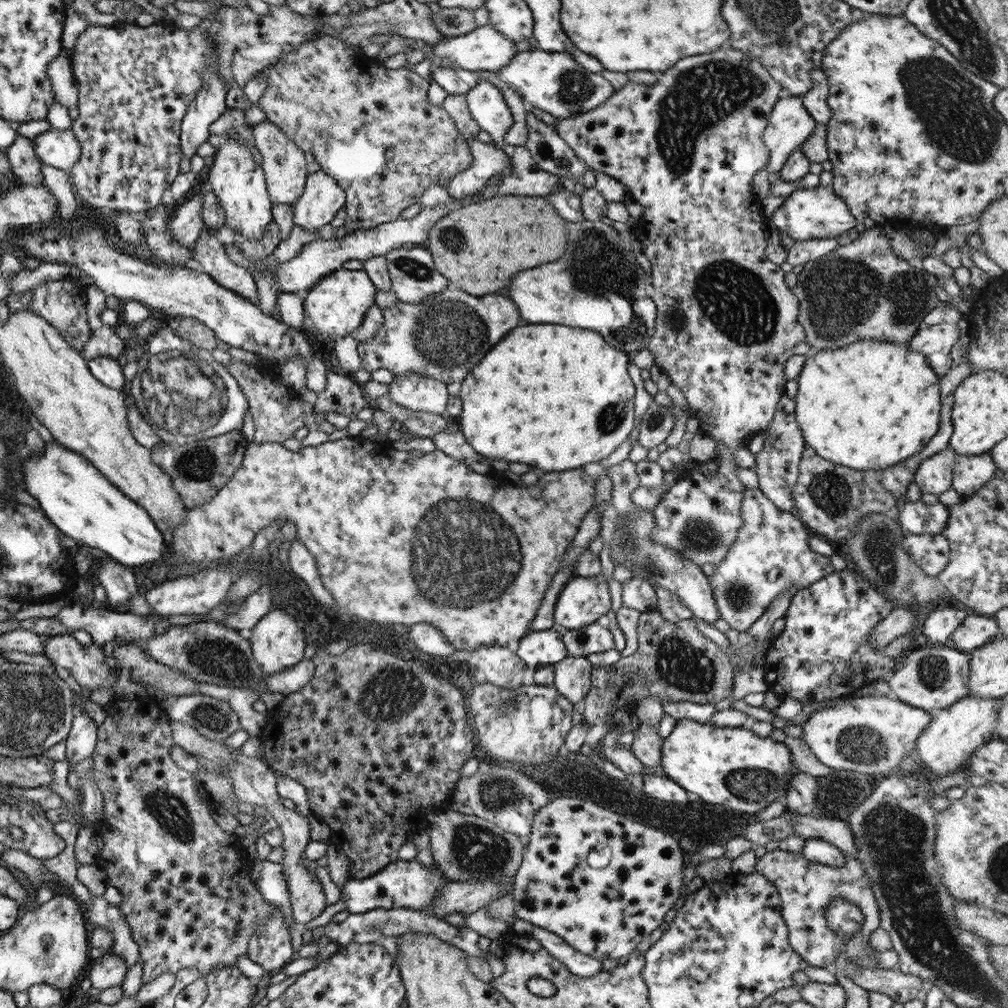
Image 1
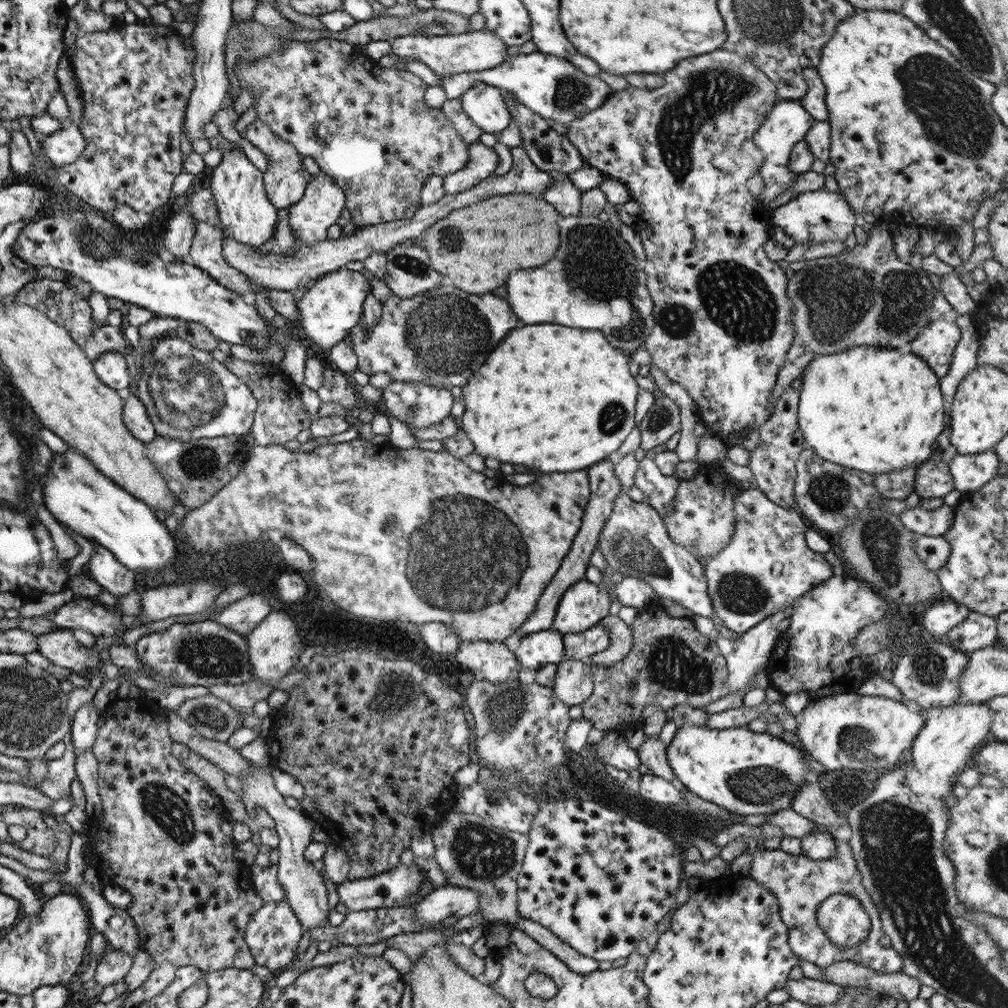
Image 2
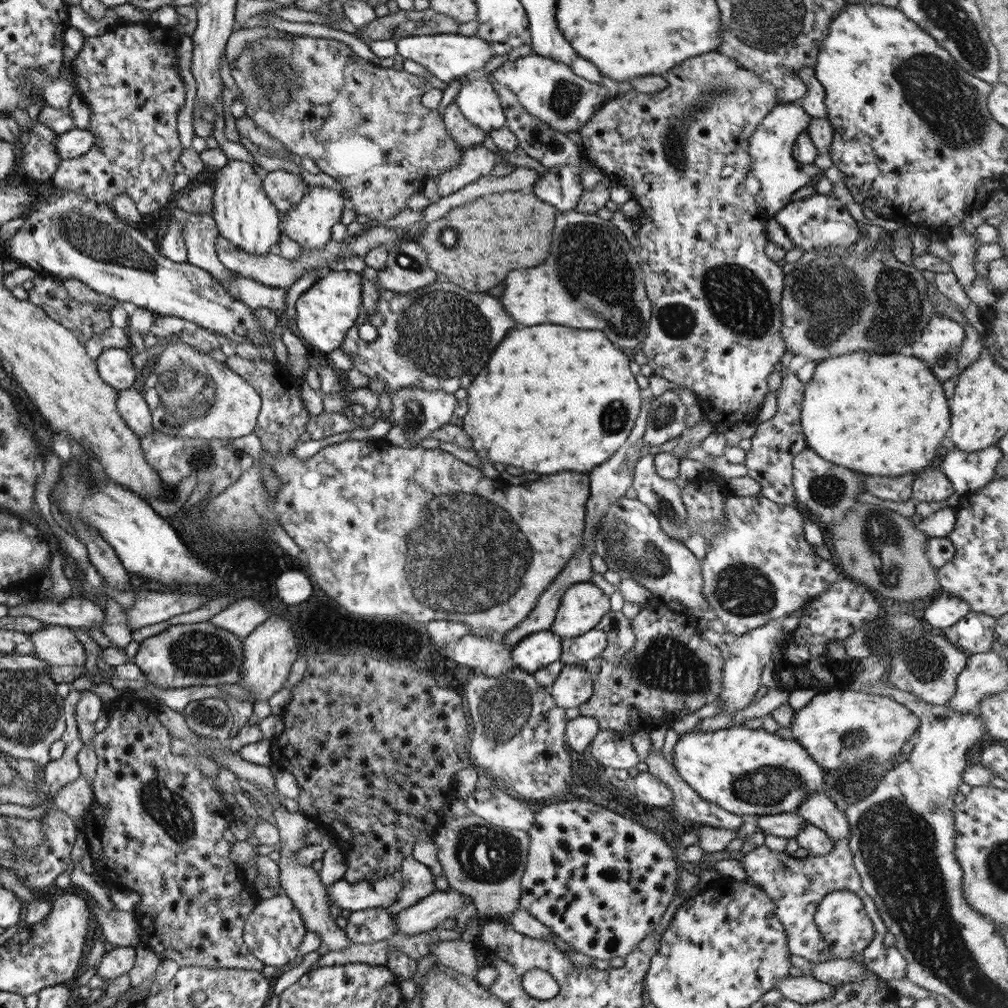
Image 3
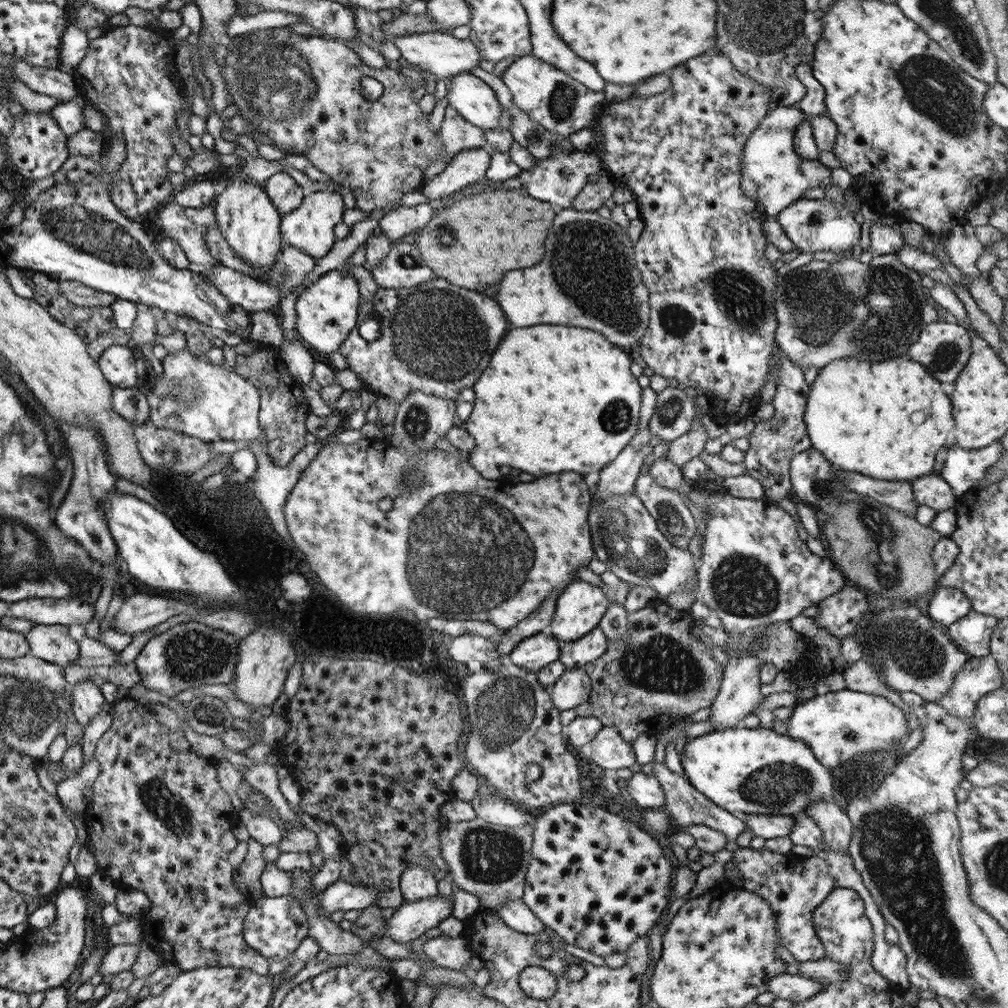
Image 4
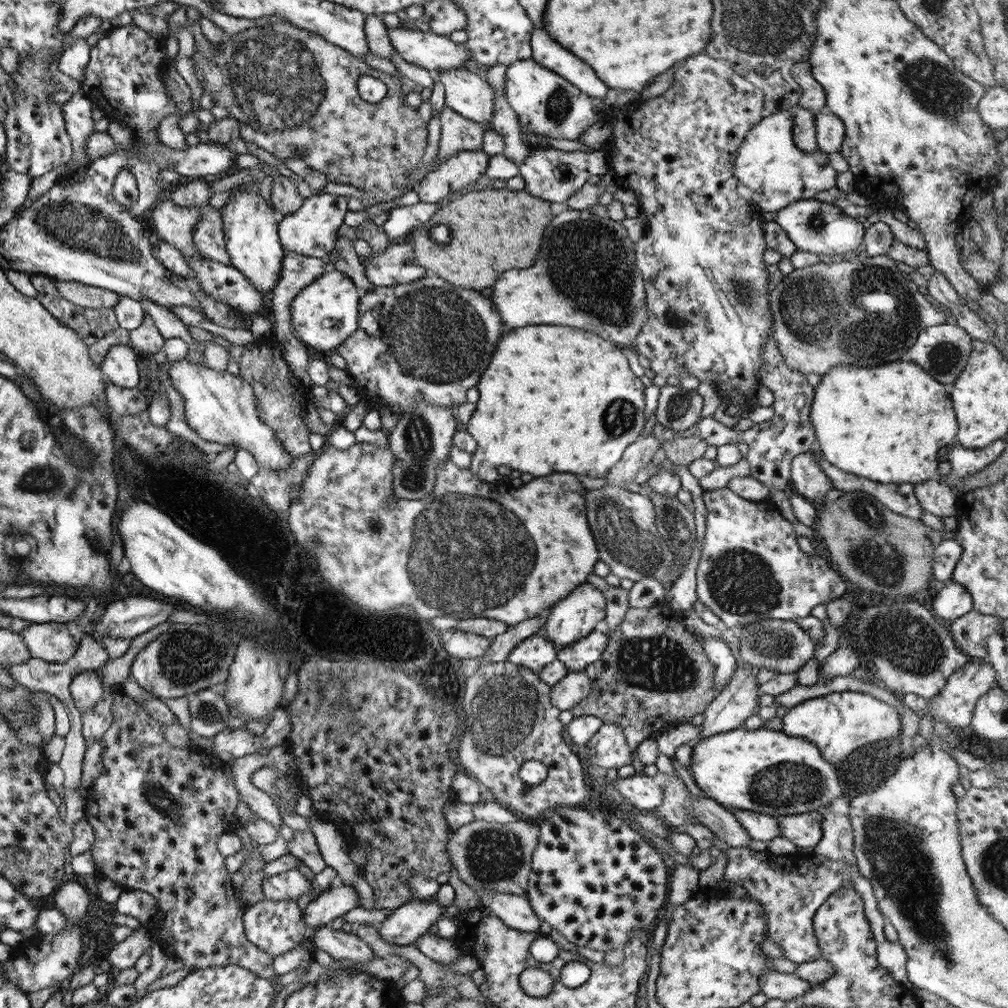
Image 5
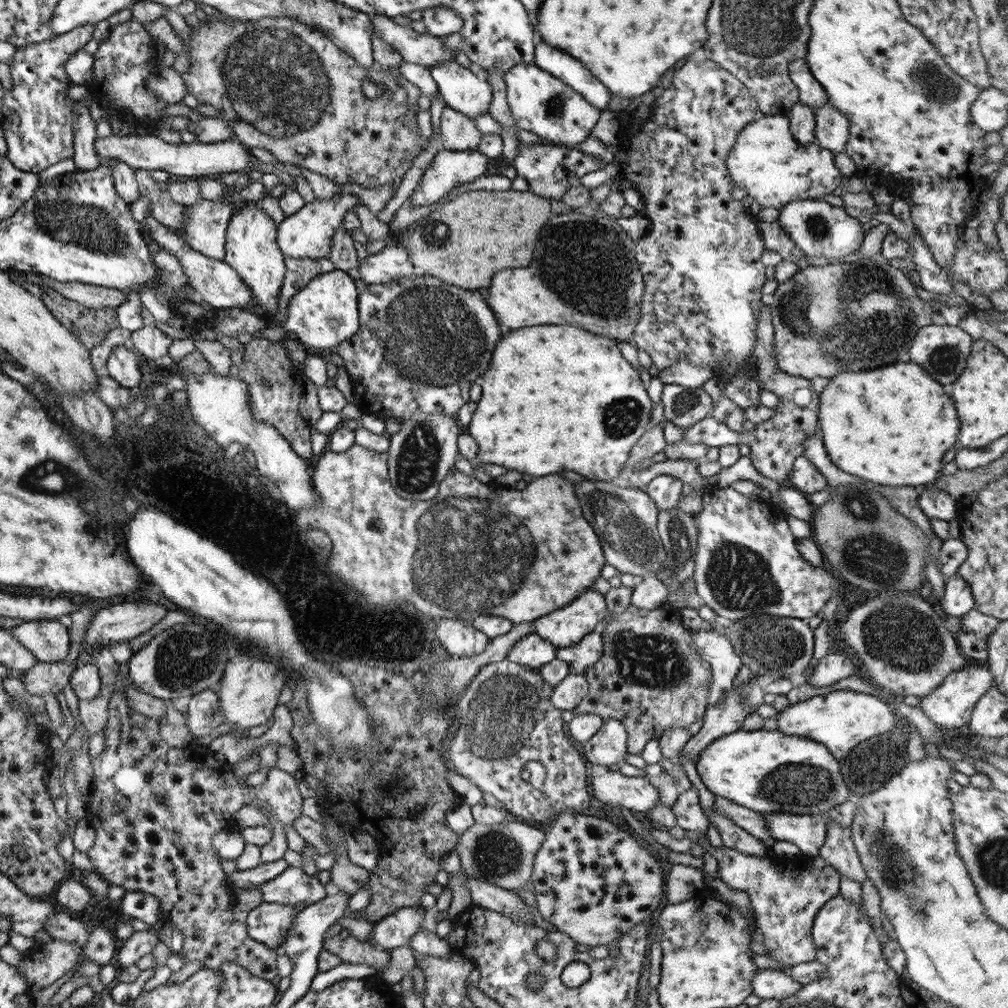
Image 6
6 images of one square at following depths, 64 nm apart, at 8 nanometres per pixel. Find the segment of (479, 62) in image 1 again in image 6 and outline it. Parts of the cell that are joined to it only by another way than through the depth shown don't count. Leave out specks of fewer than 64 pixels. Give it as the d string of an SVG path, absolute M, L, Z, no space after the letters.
M374 14L369 20L379 40L389 44L405 62L429 68L437 63L455 61L455 52L444 46L441 37L418 34L411 27L400 26L385 15Z

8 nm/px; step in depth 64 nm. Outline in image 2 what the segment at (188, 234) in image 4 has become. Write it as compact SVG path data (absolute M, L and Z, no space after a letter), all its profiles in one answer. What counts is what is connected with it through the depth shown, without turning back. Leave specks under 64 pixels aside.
M195 219L195 231L191 237L188 254L191 264L206 271L227 290L240 296L249 293L251 282L233 266L229 265L221 254L222 232L215 225Z

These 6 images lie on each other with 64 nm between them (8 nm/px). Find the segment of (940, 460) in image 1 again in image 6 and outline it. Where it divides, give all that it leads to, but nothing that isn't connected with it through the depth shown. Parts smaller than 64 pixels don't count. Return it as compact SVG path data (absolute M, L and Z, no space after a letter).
M931 485L922 489L916 503L929 519L945 520L947 523L955 519L955 500L947 492L932 488Z

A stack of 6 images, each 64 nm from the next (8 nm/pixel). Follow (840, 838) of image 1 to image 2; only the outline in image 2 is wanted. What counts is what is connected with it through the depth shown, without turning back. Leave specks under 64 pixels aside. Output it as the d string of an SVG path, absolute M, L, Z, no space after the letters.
M791 809L778 811L765 818L764 822L779 828L781 834L785 837L800 839L808 832L822 832L835 838L836 831L825 829L820 824L811 823Z

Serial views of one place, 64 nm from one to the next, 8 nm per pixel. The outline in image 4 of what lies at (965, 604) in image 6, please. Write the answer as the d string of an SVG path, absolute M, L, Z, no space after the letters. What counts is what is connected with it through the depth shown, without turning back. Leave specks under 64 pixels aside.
M937 586L929 595L927 616L941 628L959 620L970 611L970 602L963 592L951 587Z

